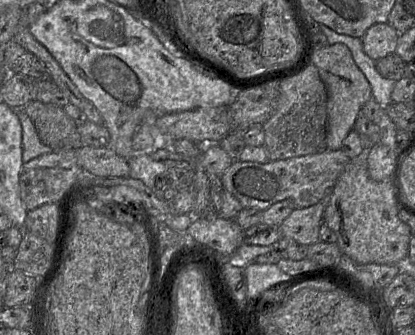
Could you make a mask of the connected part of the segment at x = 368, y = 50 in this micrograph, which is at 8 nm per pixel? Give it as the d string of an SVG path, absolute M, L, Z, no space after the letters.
M388 23L374 24L361 38L364 52L374 61L395 53L399 35Z

